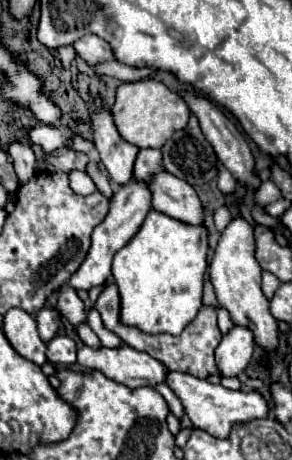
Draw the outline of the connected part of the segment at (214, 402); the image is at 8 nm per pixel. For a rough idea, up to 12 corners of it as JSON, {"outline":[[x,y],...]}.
{"outline":[[168,373],[196,429],[226,439],[234,425],[268,415],[256,391]]}

